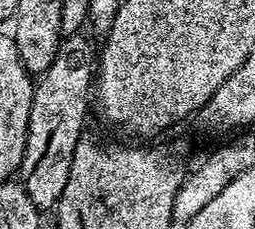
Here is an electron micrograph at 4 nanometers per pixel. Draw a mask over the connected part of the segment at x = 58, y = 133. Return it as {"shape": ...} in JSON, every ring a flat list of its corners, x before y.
{"shape":[[81,32,79,34,69,34,61,37,60,47,54,56,54,64,50,64,50,68,45,70,43,74,39,75,38,81,35,83,32,92,32,103,30,104,30,124,28,125,28,135,26,136,26,152,24,159,18,171,19,181,26,188,26,192,30,196,30,200,34,200,37,210,41,212,51,211,56,203,60,201,62,192,66,188,66,180,70,180,70,164,74,160,74,148,78,148,81,138,85,137,86,130,84,130,84,121,88,118,88,106,90,110,90,99,94,94,94,79,98,74,98,50,97,47,92,47,92,42,87,38,87,33]]}

